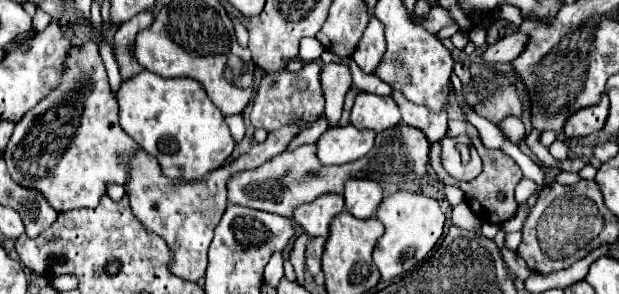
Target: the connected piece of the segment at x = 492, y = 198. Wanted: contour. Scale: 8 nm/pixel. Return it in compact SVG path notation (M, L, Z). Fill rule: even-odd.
M450 120L450 122L448 122L448 134L450 134L450 136L454 136L454 134L466 134L466 136L470 136L472 144L478 148L478 154L480 154L480 158L482 158L482 162L484 162L484 168L482 168L482 172L480 172L474 180L470 180L470 182L455 180L450 175L444 174L440 157L441 146L437 144L437 142L434 142L431 144L429 154L430 165L436 172L439 180L444 185L454 185L460 188L460 190L464 190L468 206L474 210L474 214L476 214L482 222L502 224L502 222L510 220L510 218L516 214L516 208L518 208L518 202L514 200L514 188L516 188L516 184L522 180L522 172L520 172L518 164L516 164L508 154L504 154L502 150L490 150L490 148L486 148L486 146L482 144L482 140L480 140L478 130L476 130L470 122L466 122L466 120L460 120L460 122L458 122L458 120Z

